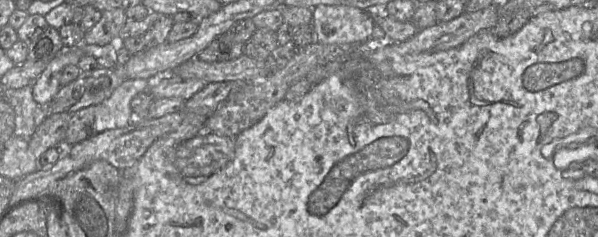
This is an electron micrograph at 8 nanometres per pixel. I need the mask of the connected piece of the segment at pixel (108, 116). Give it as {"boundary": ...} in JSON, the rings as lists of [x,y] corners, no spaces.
{"boundary":[[[146,79],[126,80],[112,95],[96,105],[94,131],[123,128],[134,121],[132,99],[139,93],[149,91],[151,81]]]}

